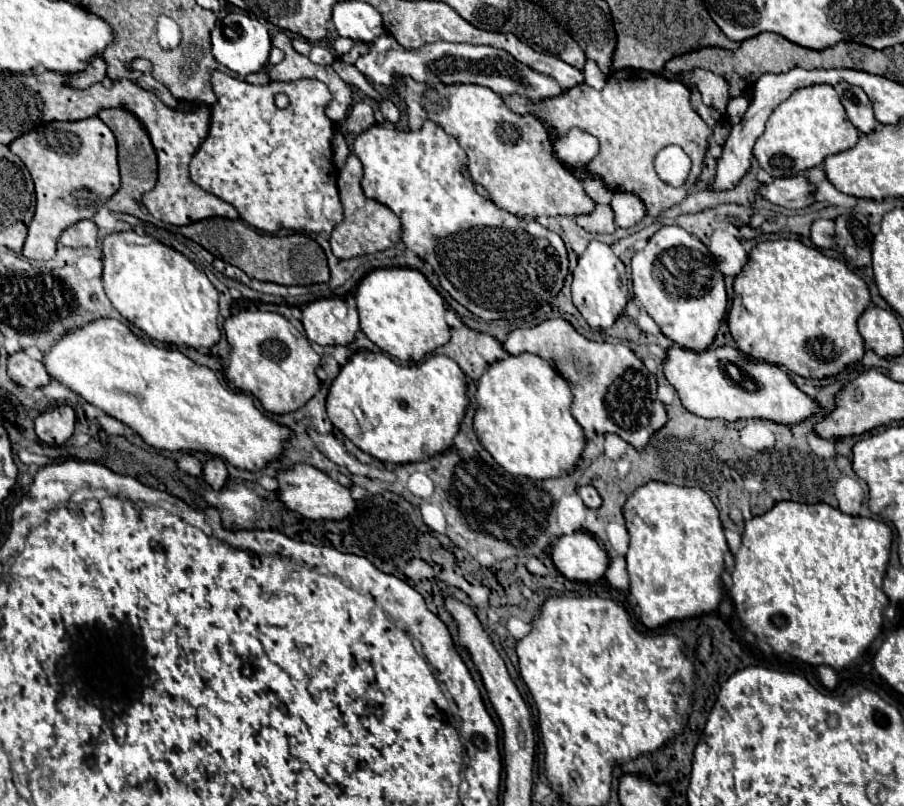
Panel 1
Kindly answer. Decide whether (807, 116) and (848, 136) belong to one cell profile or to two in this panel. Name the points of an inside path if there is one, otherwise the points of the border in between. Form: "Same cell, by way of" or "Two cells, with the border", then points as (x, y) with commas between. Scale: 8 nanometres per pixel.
Same cell, by way of (812, 117), (830, 125)

